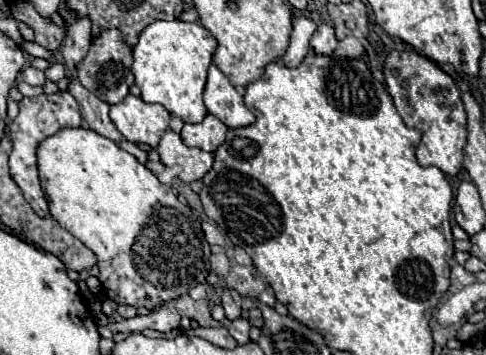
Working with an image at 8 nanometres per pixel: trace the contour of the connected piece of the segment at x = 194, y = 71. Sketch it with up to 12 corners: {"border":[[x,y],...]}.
{"border":[[153,21],[133,47],[141,99],[185,123],[207,115],[217,41]]}

